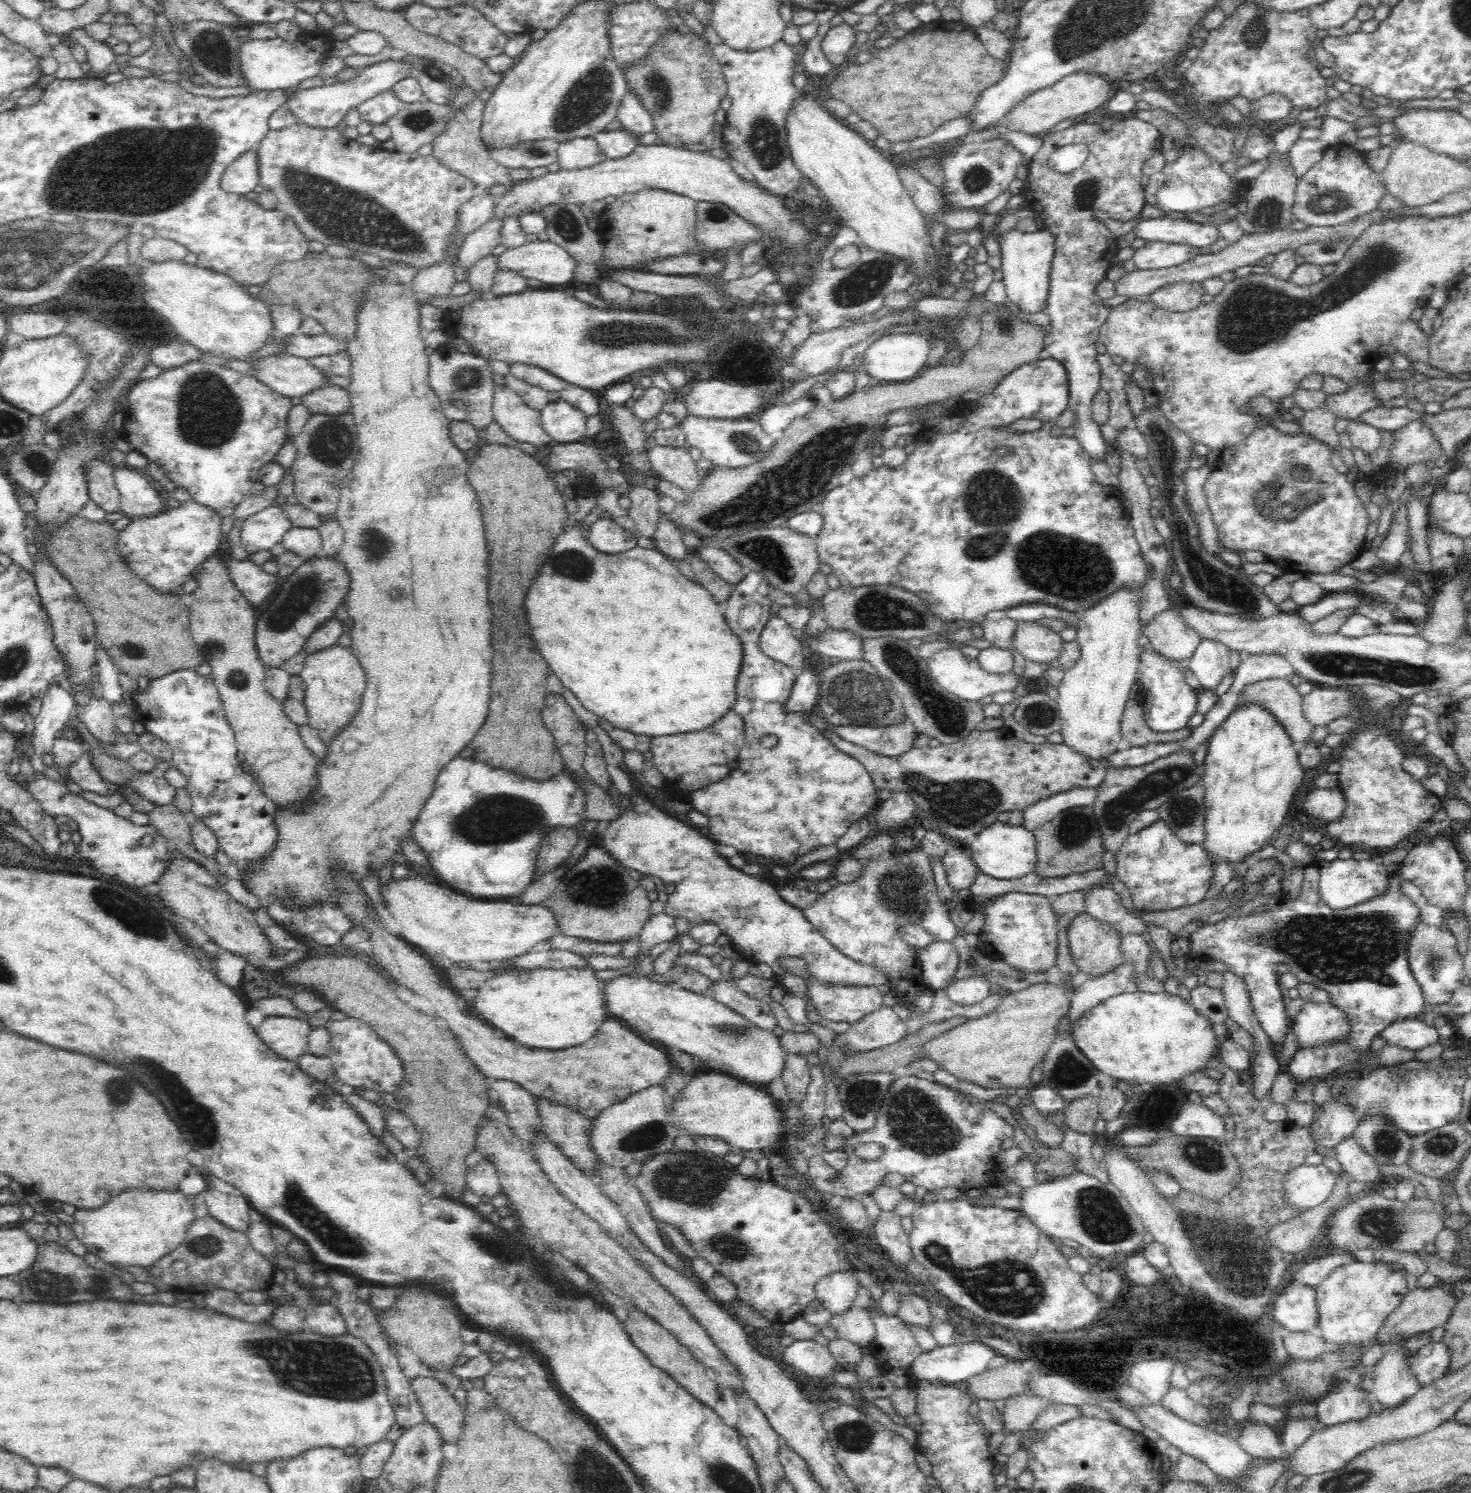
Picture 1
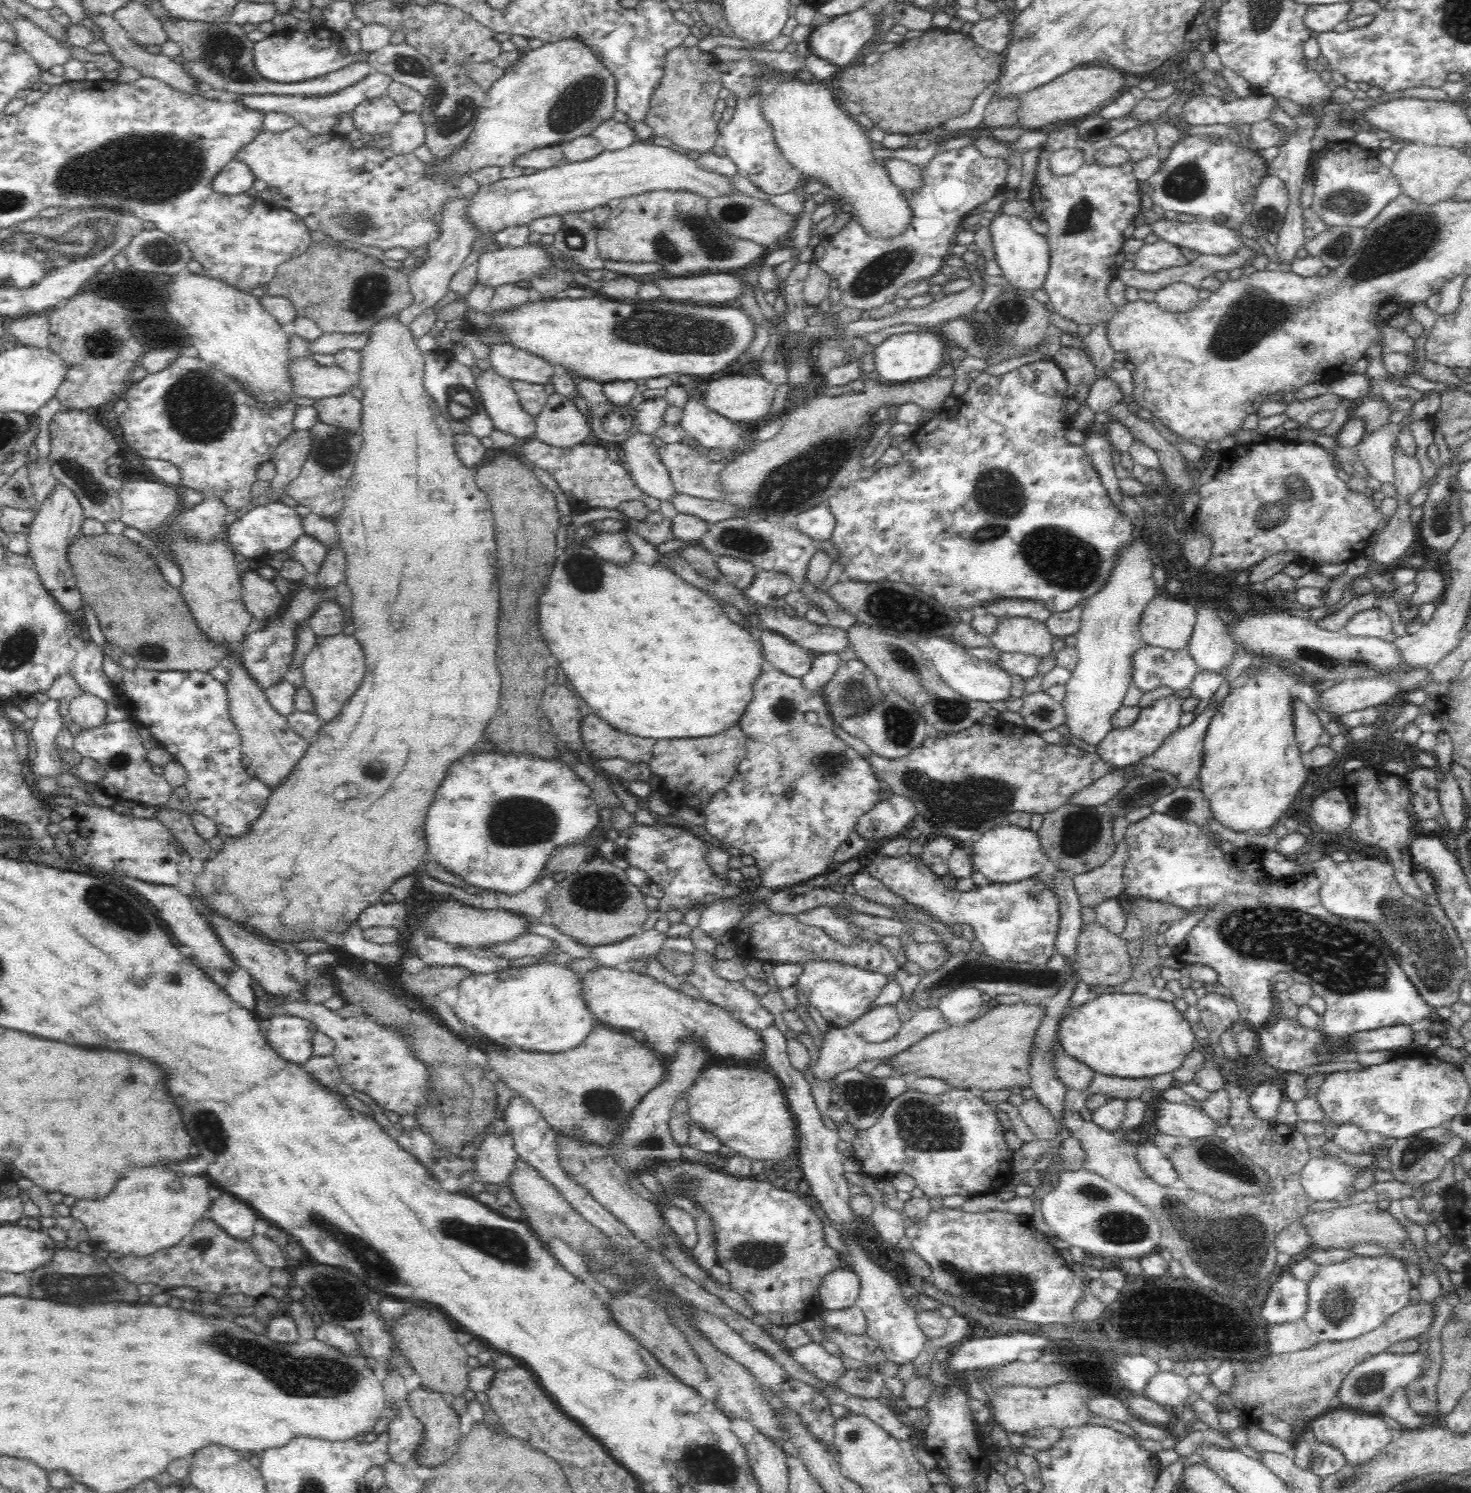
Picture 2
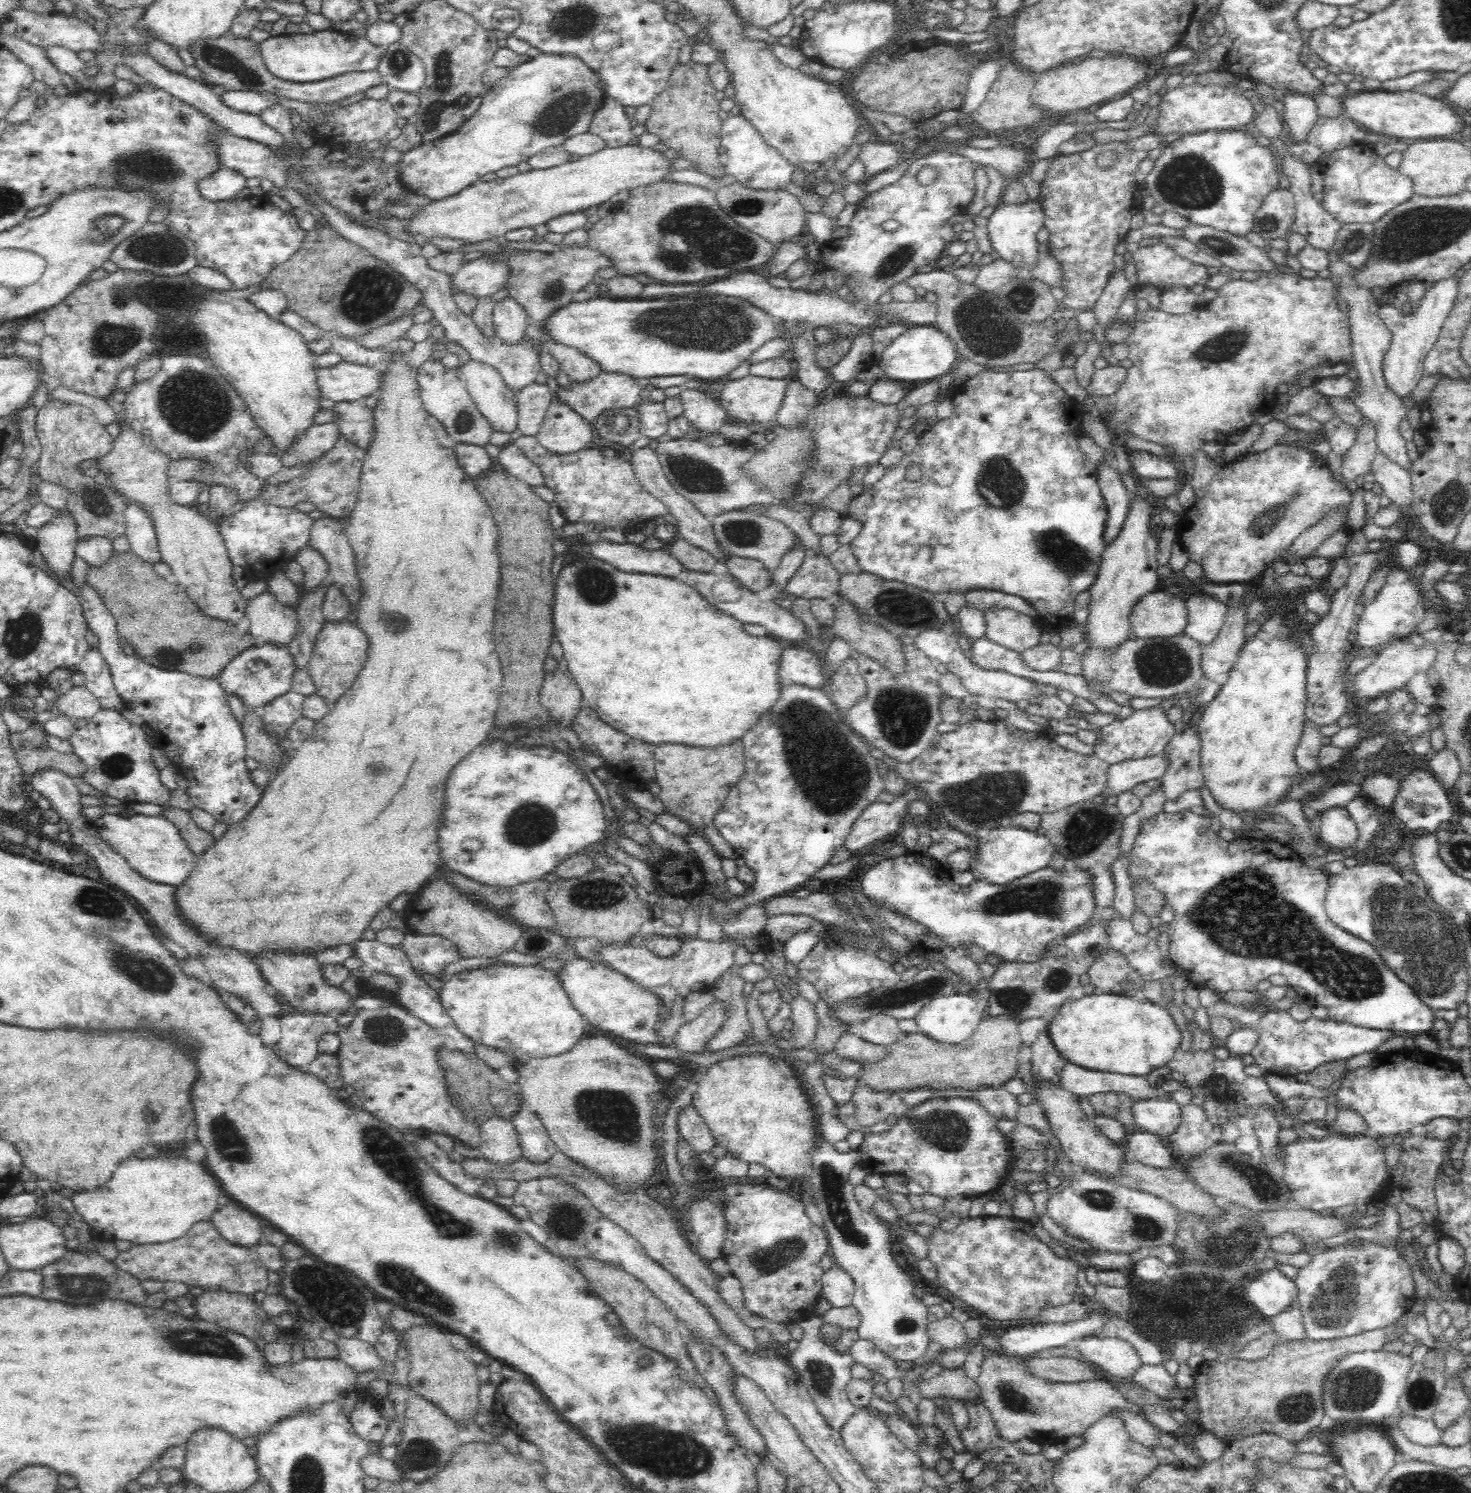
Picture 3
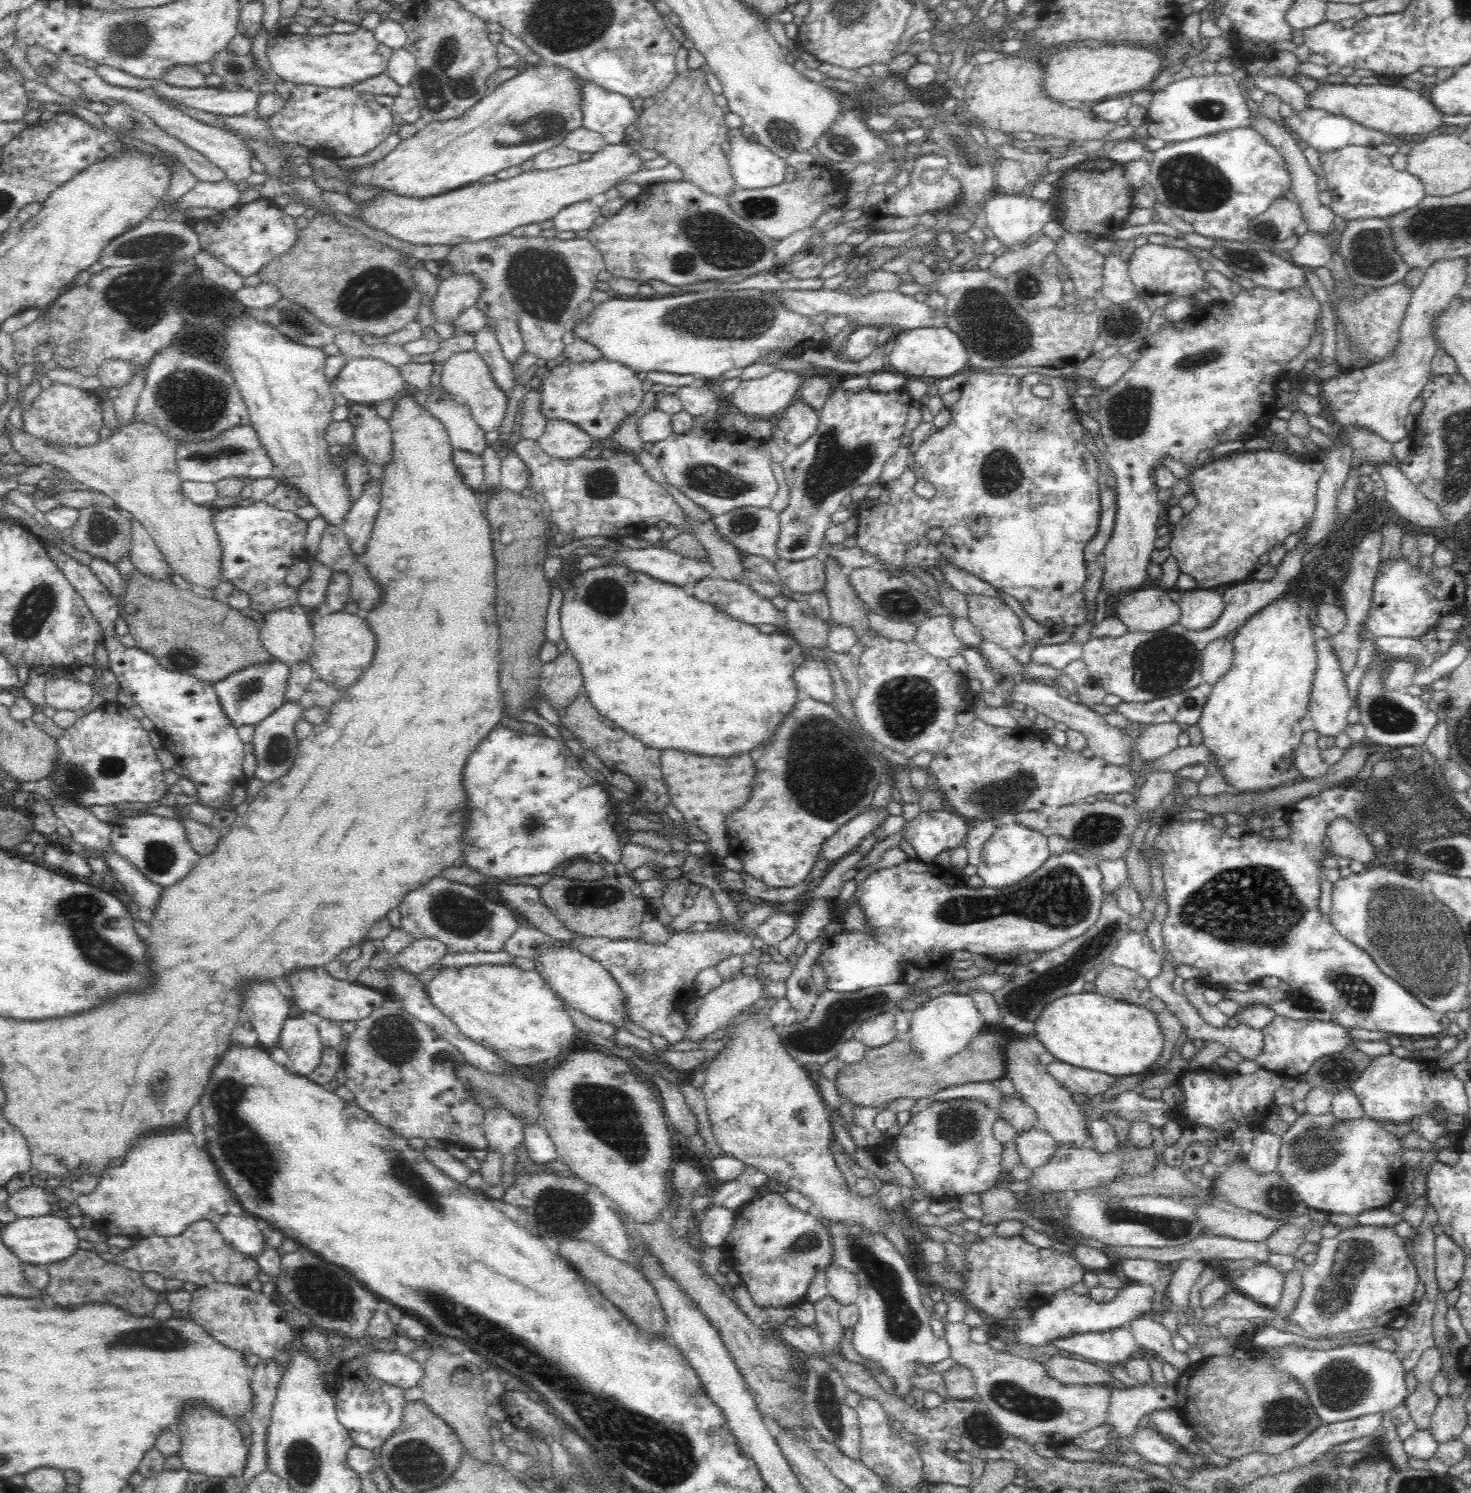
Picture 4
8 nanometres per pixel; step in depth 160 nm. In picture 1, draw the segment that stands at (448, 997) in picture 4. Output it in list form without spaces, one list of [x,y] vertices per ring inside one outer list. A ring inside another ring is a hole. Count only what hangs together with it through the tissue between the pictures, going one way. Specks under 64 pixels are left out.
[[[591,967],[578,969],[516,969],[487,980],[470,1002],[472,1011],[490,1026],[501,1030],[509,1039],[522,1046],[543,1050],[565,1050],[590,1040],[610,1014],[604,998],[605,985]]]

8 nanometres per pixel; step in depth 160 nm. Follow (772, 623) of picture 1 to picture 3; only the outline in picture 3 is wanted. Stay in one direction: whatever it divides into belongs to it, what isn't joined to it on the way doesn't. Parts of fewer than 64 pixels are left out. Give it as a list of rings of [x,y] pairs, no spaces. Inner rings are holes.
[[[784,645],[780,652],[778,677],[781,682],[823,688],[827,677],[823,672],[822,658],[804,646]]]

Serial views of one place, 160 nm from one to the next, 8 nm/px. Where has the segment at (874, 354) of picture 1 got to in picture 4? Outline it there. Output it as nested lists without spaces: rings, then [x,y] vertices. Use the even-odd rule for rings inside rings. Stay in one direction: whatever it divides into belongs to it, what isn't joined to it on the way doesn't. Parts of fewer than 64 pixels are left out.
[[[945,327],[918,328],[900,334],[894,350],[886,358],[886,366],[892,372],[908,378],[933,378],[935,381],[963,372],[969,366],[968,354],[960,338]]]

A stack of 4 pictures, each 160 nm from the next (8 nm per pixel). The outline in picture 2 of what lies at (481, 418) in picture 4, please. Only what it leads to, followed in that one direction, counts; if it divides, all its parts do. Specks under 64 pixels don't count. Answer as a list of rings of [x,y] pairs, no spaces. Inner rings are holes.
[[[486,370],[476,375],[476,384],[495,433],[512,435],[520,443],[537,439],[535,417],[523,409],[507,378]]]

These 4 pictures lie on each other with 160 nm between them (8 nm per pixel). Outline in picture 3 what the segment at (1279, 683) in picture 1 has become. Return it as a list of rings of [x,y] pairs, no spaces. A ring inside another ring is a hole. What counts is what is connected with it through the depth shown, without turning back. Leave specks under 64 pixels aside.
[[[1305,719],[1302,726],[1300,742],[1295,750],[1295,759],[1301,771],[1308,771],[1315,774],[1319,770],[1318,750],[1322,748],[1322,733],[1320,726],[1311,720]]]

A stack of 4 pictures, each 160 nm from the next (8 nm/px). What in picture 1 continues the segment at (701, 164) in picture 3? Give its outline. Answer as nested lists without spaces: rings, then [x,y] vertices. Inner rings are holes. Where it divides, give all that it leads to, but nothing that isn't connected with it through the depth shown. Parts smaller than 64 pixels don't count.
[[[671,25],[658,34],[658,40],[648,48],[636,64],[622,66],[628,92],[640,100],[652,115],[658,143],[696,144],[712,135],[715,112],[727,97],[727,82],[719,60],[703,35],[689,31],[680,33]]]

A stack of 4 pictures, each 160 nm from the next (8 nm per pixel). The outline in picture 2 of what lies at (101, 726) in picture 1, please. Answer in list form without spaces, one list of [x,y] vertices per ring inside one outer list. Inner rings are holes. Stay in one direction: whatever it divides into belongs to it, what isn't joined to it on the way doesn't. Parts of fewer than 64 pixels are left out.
[[[90,693],[74,697],[69,702],[69,716],[83,729],[98,728],[106,722],[106,702]]]

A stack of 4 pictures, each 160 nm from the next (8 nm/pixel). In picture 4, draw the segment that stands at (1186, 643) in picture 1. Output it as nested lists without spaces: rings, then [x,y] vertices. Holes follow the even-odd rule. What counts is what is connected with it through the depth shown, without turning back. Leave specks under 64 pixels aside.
[[[1148,588],[1122,596],[1114,613],[1130,632],[1155,633],[1178,625],[1181,610],[1169,591]]]

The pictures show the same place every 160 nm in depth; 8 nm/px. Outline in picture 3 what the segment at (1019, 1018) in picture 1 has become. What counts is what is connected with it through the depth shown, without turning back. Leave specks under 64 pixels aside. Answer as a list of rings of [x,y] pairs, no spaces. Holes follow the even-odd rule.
[[[1000,1014],[1000,1016],[986,1015],[976,1026],[970,1038],[966,1038],[956,1044],[942,1042],[935,1038],[930,1038],[922,1033],[911,1033],[904,1036],[901,1041],[896,1041],[889,1050],[888,1058],[879,1062],[864,1063],[858,1072],[859,1082],[867,1084],[874,1090],[912,1090],[918,1086],[928,1086],[932,1090],[943,1090],[947,1088],[963,1088],[964,1090],[978,1090],[982,1087],[1000,1088],[1004,1086],[1010,1078],[1016,1078],[1018,1073],[1018,1056],[1016,1050],[1020,1046],[1021,1034],[1019,1024],[1022,1020],[1015,1016]]]

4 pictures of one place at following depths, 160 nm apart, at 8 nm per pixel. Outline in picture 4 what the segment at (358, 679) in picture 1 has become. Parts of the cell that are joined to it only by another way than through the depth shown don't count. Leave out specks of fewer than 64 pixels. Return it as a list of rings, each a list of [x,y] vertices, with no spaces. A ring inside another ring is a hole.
[[[322,612],[322,615],[316,619],[315,625],[311,627],[313,628],[313,644],[308,661],[315,672],[315,678],[338,690],[346,690],[360,678],[364,669],[370,666],[376,648],[374,633],[365,619],[344,612],[336,614]]]

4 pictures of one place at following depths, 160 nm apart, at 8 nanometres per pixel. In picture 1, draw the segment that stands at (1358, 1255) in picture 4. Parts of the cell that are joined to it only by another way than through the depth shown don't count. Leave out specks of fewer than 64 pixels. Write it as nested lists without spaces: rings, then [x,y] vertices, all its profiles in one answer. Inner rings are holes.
[[[1354,1262],[1336,1268],[1315,1290],[1320,1312],[1318,1334],[1326,1345],[1336,1348],[1358,1346],[1360,1363],[1364,1367],[1373,1367],[1385,1350],[1377,1340],[1380,1328],[1410,1292],[1405,1277],[1385,1264]]]

